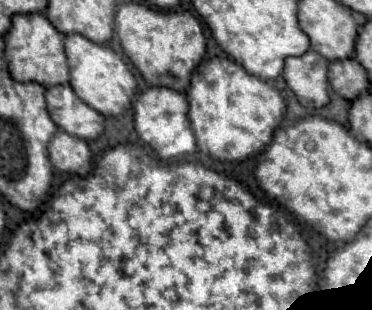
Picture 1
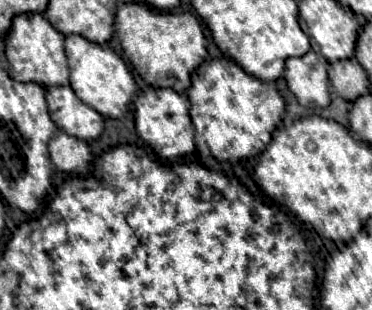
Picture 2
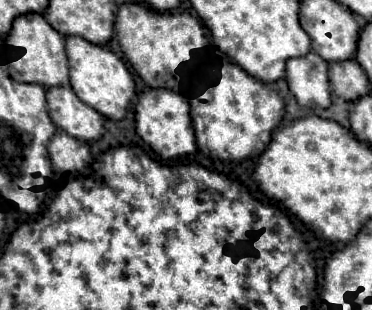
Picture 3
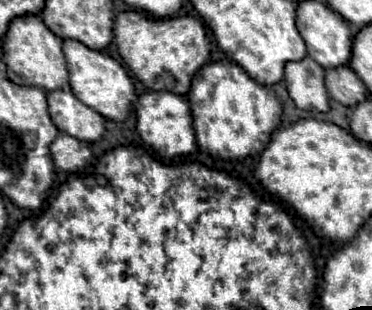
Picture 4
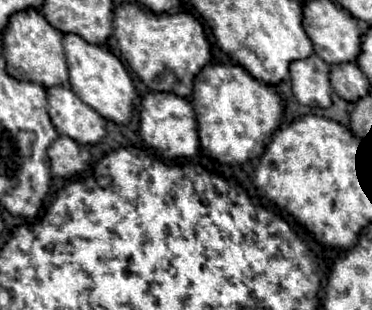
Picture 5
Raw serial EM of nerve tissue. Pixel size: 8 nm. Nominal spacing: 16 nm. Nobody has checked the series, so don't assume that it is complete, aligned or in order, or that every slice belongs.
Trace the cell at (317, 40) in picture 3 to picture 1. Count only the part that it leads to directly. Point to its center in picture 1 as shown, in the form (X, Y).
(332, 31)

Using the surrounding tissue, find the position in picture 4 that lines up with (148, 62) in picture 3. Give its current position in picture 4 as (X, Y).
(148, 66)

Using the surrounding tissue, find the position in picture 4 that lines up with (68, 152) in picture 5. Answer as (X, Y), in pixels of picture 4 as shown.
(69, 149)

